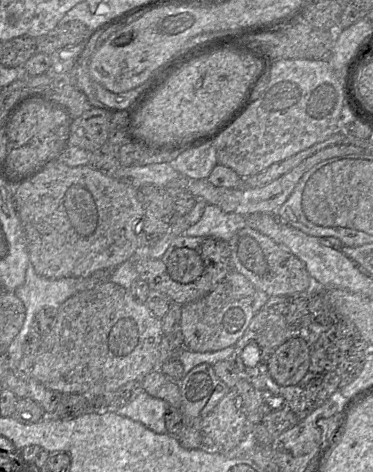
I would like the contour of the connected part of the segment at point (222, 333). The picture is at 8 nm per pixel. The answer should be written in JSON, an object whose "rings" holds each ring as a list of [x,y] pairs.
{"rings":[[[231,271],[204,297],[182,305],[180,330],[185,347],[194,352],[213,352],[234,346],[255,315],[253,301],[256,289],[242,274]]]}

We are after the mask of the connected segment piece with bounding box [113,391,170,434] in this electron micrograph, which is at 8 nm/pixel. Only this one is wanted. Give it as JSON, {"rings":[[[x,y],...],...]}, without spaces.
{"rings":[[[142,391],[128,404],[113,409],[118,414],[143,424],[155,433],[166,433],[164,415],[170,405],[163,399],[153,397]]]}

